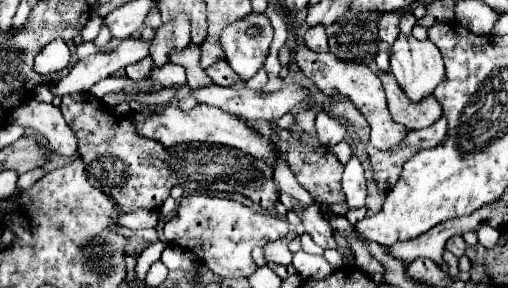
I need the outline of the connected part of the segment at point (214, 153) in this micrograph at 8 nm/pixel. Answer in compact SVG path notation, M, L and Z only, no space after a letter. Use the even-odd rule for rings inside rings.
M89 92L69 94L63 98L61 112L67 124L79 138L79 156L85 162L85 174L89 182L105 192L121 212L135 212L139 208L159 210L159 206L167 200L173 186L183 186L187 192L239 192L249 200L257 202L261 208L273 212L275 204L279 202L279 188L273 180L273 168L249 154L221 144L207 144L207 142L193 142L193 144L177 144L177 146L161 146L161 142L145 138L137 132L137 122L131 114L119 116L111 114L105 102Z

